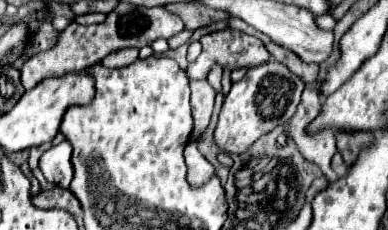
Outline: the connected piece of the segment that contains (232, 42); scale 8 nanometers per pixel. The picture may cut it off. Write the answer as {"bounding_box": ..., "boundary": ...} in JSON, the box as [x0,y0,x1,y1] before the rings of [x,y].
{"bounding_box":[186,29,270,81],"boundary":[[[230,29],[204,35],[202,47],[199,57],[186,70],[187,76],[196,81],[206,79],[214,65],[234,71],[242,67],[262,65],[270,59],[270,53],[258,37]]]}

